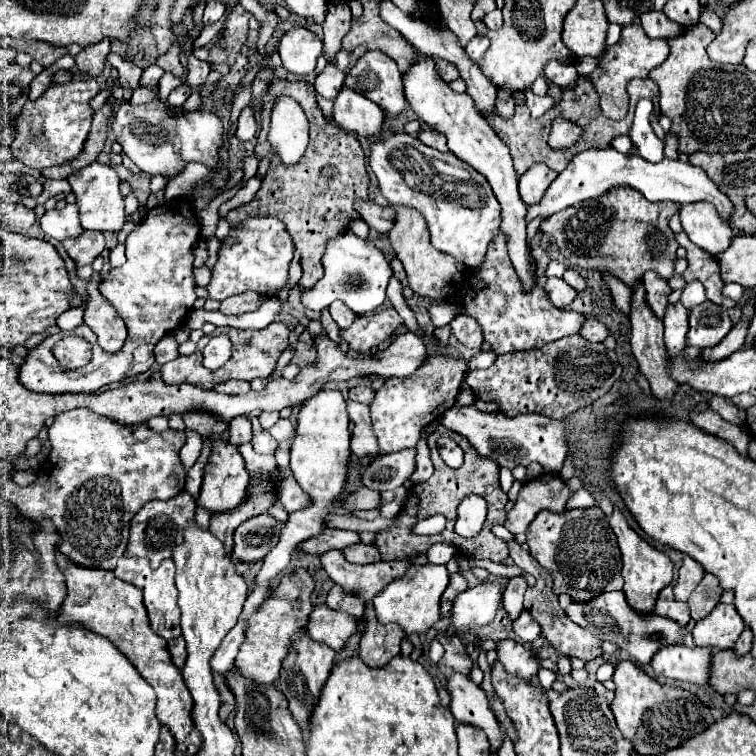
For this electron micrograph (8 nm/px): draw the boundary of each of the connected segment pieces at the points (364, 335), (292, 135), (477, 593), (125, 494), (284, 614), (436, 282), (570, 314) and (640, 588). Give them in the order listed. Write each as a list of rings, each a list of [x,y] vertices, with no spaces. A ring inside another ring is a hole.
[[[389,308],[369,316],[357,316],[355,322],[349,328],[339,330],[339,334],[351,350],[367,354],[373,346],[385,342],[399,326],[403,326],[403,318],[395,312],[395,308]]]
[[[287,96],[275,100],[267,140],[283,166],[291,166],[303,156],[309,140],[309,122],[295,100]]]
[[[481,582],[475,588],[467,588],[453,600],[449,630],[459,632],[491,624],[499,602],[501,602],[499,582]]]
[[[75,408],[55,416],[53,424],[47,428],[47,440],[51,444],[51,454],[45,468],[39,470],[37,480],[27,488],[17,486],[13,480],[1,482],[1,494],[9,502],[13,502],[25,518],[33,522],[49,518],[61,536],[59,550],[75,564],[113,570],[127,546],[129,520],[141,510],[141,506],[145,506],[149,500],[175,498],[185,490],[185,468],[179,462],[179,450],[185,444],[183,432],[169,428],[161,434],[155,434],[147,426],[119,426],[107,418],[93,414],[87,408]]]
[[[295,570],[289,576],[281,578],[281,584],[273,590],[271,598],[265,600],[259,610],[249,618],[247,626],[247,638],[239,648],[235,668],[241,676],[247,676],[249,680],[257,684],[271,686],[279,680],[281,664],[287,658],[287,652],[291,650],[291,634],[303,632],[307,618],[311,614],[311,592],[313,592],[313,580],[307,570]]]
[[[399,206],[399,208],[395,208],[395,212],[397,212],[395,226],[389,232],[389,242],[391,242],[397,258],[405,266],[409,286],[413,288],[415,294],[419,294],[423,298],[429,298],[429,300],[435,300],[435,302],[447,300],[457,290],[457,286],[463,282],[465,266],[459,264],[453,256],[443,254],[443,252],[439,252],[437,248],[431,246],[427,224],[417,210]]]
[[[503,234],[489,244],[485,262],[469,272],[463,286],[467,286],[461,298],[463,314],[479,322],[485,342],[489,342],[497,354],[541,348],[547,342],[577,334],[585,320],[579,312],[555,308],[539,284],[535,284],[531,292],[523,292],[523,284],[519,284],[519,276],[515,276],[515,268],[507,256],[507,236]]]
[[[619,508],[613,510],[613,516],[609,518],[609,526],[617,536],[621,556],[623,556],[621,574],[623,574],[623,580],[625,580],[623,592],[627,596],[627,602],[639,612],[651,612],[653,604],[657,600],[657,594],[673,580],[673,562],[671,562],[671,558],[667,554],[663,554],[661,550],[649,546],[635,530],[631,530],[625,516],[623,516],[623,512]]]

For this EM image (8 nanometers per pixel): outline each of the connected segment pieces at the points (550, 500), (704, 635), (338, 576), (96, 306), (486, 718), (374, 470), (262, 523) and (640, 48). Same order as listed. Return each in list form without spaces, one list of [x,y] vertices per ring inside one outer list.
[[[543,474],[535,480],[525,482],[515,506],[507,514],[505,528],[511,534],[519,534],[527,530],[539,510],[557,514],[565,512],[571,494],[573,492],[569,490],[569,486],[557,474]]]
[[[717,604],[711,616],[699,620],[693,628],[693,640],[697,646],[709,646],[713,650],[733,648],[745,624],[733,604]]]
[[[339,550],[325,552],[321,556],[321,564],[335,584],[365,600],[365,612],[373,608],[373,598],[389,582],[397,580],[413,566],[411,560],[391,560],[391,562],[355,566],[347,562]]]
[[[94,272],[91,276],[91,286],[89,290],[89,304],[85,306],[85,324],[95,332],[99,346],[109,352],[115,354],[123,348],[125,338],[127,338],[127,328],[125,322],[121,320],[121,316],[115,312],[115,308],[101,296],[97,284],[99,284],[101,276]]]
[[[455,672],[447,678],[445,688],[451,694],[449,708],[451,708],[453,716],[459,722],[483,728],[491,742],[491,750],[497,750],[501,746],[501,730],[499,730],[495,714],[487,706],[485,692],[477,684],[473,684],[469,676],[459,674],[459,672]]]
[[[403,448],[393,454],[377,456],[363,472],[363,484],[371,490],[395,490],[415,472],[417,448]]]
[[[261,514],[249,518],[235,530],[235,546],[233,556],[239,562],[255,564],[257,560],[265,558],[267,552],[277,544],[281,532],[281,522],[277,522],[269,514]]]
[[[629,26],[621,30],[621,40],[607,48],[607,52],[599,58],[599,66],[595,72],[591,72],[587,78],[593,82],[593,88],[599,92],[599,104],[603,116],[611,120],[619,120],[629,110],[629,94],[627,94],[627,82],[633,78],[647,78],[653,68],[663,64],[663,60],[669,56],[669,44],[667,40],[653,40],[645,34],[641,26]]]

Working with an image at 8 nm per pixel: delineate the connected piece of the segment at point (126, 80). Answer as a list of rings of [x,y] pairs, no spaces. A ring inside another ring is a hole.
[[[109,54],[107,60],[111,62],[111,66],[117,68],[117,72],[119,72],[119,84],[121,84],[125,90],[135,90],[135,88],[141,86],[141,84],[139,84],[141,74],[143,74],[141,68],[137,68],[135,64],[123,60],[119,54]]]

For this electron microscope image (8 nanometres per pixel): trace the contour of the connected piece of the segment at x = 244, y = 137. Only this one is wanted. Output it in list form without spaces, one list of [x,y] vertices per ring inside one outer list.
[[[247,106],[243,108],[241,116],[239,116],[239,122],[237,122],[237,138],[241,142],[247,142],[251,140],[251,136],[255,136],[255,130],[257,130],[257,124],[255,124],[255,106]]]

